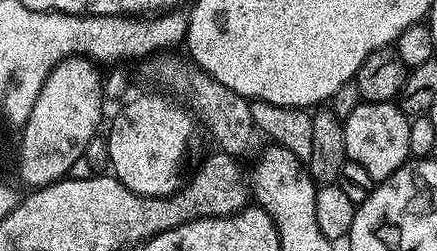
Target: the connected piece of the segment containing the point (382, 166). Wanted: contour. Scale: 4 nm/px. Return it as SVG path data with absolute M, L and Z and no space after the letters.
M363 101L343 121L347 156L350 160L361 163L361 167L369 171L376 183L389 179L389 175L406 165L411 157L410 126L407 114L398 104L389 101Z

